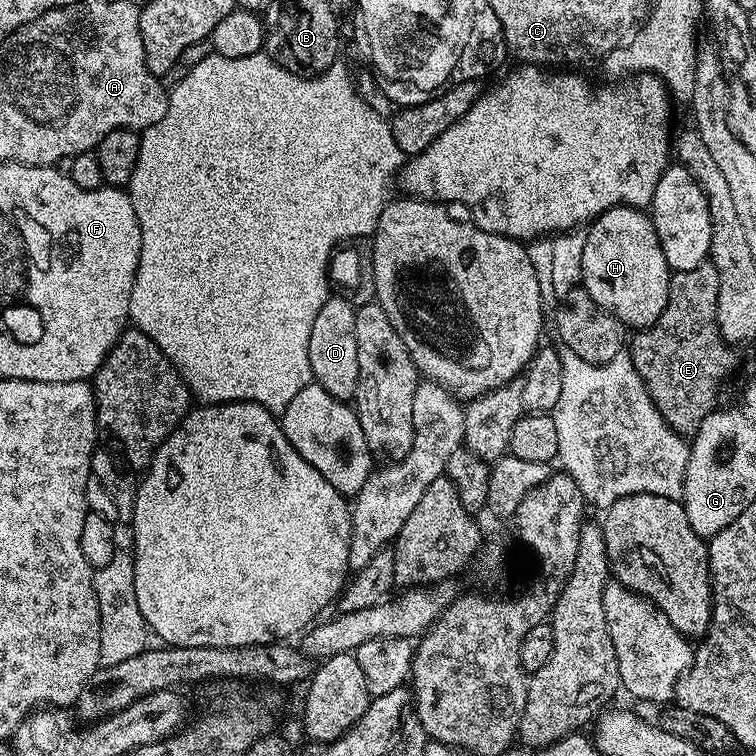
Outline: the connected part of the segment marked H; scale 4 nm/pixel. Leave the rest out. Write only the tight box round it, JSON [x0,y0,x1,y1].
[582,208,672,329]

